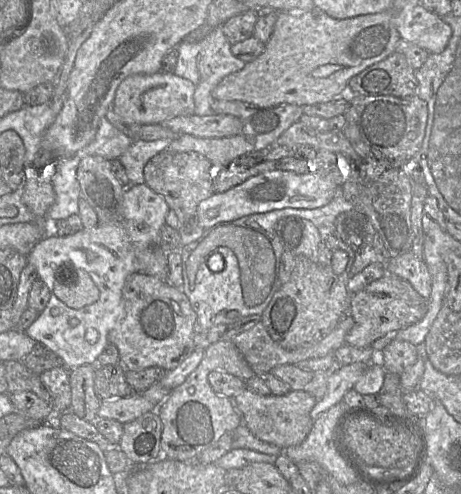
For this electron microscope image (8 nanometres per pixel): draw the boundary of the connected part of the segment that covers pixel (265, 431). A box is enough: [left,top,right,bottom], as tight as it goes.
[231,387,317,452]

